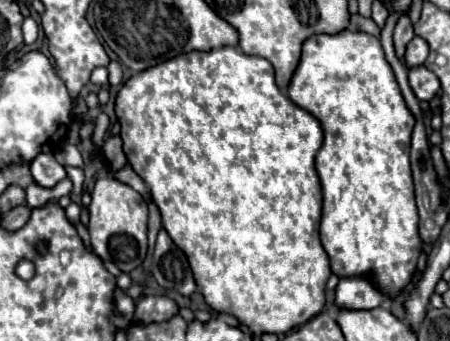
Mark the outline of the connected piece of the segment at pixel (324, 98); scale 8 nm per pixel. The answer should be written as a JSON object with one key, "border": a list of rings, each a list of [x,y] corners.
{"border":[[[346,29],[334,37],[314,35],[302,47],[300,65],[288,87],[290,99],[312,113],[324,131],[324,143],[316,155],[316,171],[324,191],[320,239],[338,277],[366,277],[376,289],[396,299],[412,281],[422,241],[418,237],[418,211],[410,171],[410,135],[414,117],[408,111],[400,87],[388,65],[382,45],[374,35]]]}

